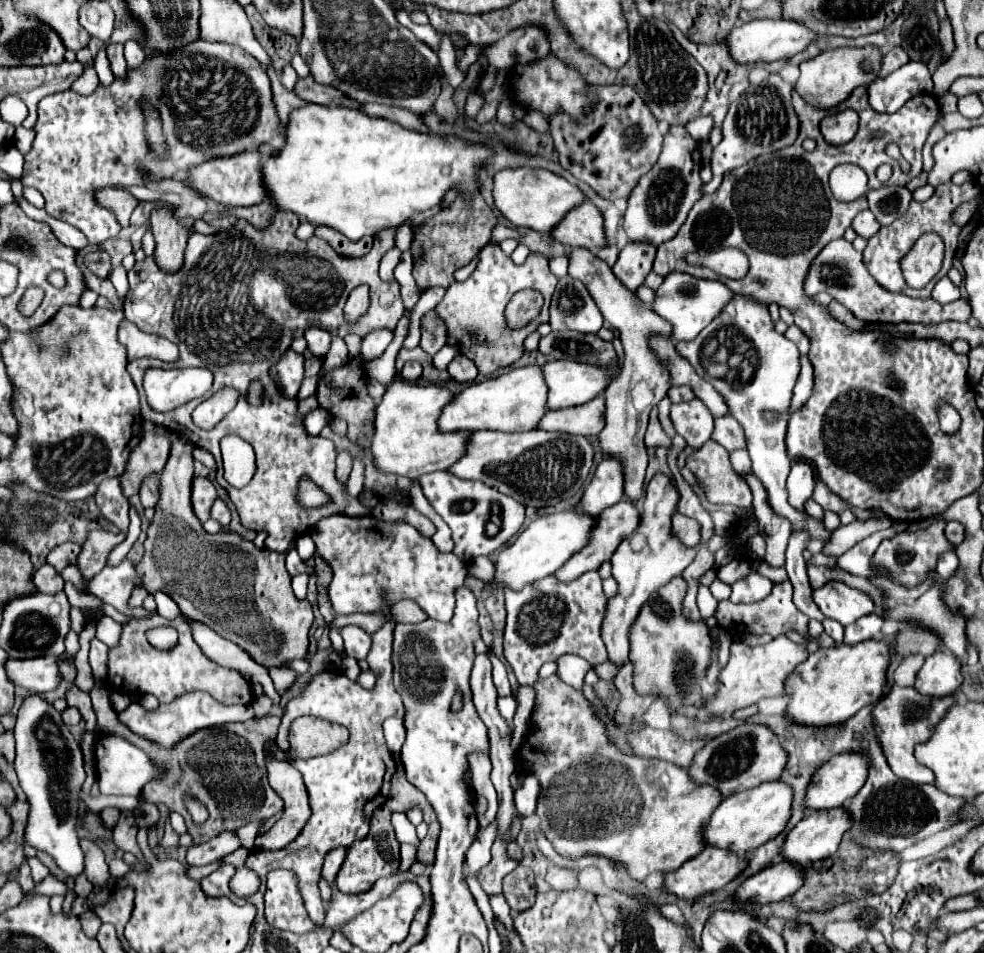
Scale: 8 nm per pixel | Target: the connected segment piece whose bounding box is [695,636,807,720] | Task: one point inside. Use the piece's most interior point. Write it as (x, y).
(752, 673)

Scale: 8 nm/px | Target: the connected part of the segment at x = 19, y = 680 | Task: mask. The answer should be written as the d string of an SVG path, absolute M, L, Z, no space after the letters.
M53 656L29 658L29 660L7 660L7 676L15 686L23 686L29 692L45 694L59 686L61 672L59 662Z

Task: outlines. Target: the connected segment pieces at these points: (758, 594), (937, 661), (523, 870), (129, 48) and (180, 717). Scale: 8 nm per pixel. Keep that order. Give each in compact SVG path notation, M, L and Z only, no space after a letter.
M753 572L747 578L737 580L733 584L731 600L733 602L759 602L771 592L771 588L773 588L773 582L769 578Z
M937 650L925 660L923 668L919 670L915 688L921 694L947 696L957 692L961 684L963 684L961 660L949 650Z
M517 866L503 878L503 896L513 912L521 912L535 902L535 876L527 866Z
M127 40L125 42L125 60L127 60L129 70L135 70L145 60L145 50L137 40Z
M189 692L181 698L175 698L169 704L161 704L157 710L147 710L139 702L133 702L125 712L119 714L119 720L123 724L127 724L131 732L135 732L163 748L173 748L175 742L181 742L181 738L187 738L189 734L193 734L197 730L223 726L223 724L231 724L231 722L245 722L251 718L253 718L251 706L225 706L205 692Z

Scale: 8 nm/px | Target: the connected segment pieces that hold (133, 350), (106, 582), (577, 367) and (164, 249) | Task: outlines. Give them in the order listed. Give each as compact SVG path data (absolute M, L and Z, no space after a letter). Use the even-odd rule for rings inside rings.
M123 320L119 326L119 342L127 348L129 360L149 356L159 358L163 362L173 362L179 356L179 350L173 342L157 334L147 334L127 320Z
M123 558L117 566L105 566L89 586L89 592L99 596L103 602L113 604L119 612L136 618L151 618L157 616L157 611L148 611L143 607L131 608L127 606L127 600L135 586L141 586L141 576L137 574L133 562L129 558ZM95 580L97 580L97 594L95 594Z
M555 360L543 366L543 374L549 386L549 410L579 406L593 400L607 384L619 374L619 362L609 368L589 366L575 360Z
M159 202L151 212L151 232L155 236L155 260L161 270L177 272L183 264L183 252L189 238L189 230L173 216L175 208Z

